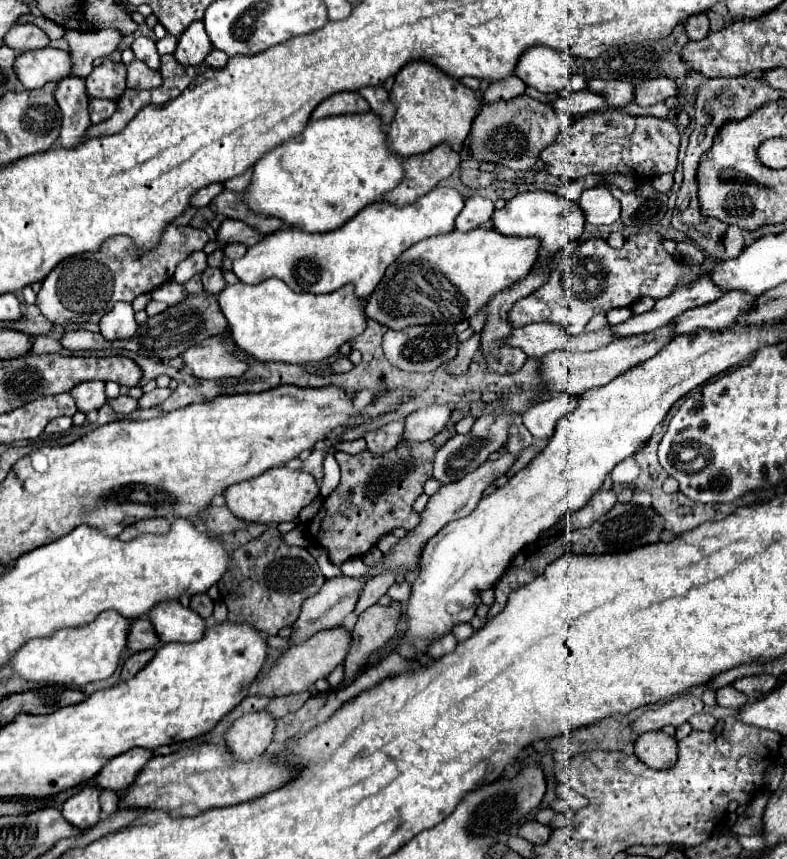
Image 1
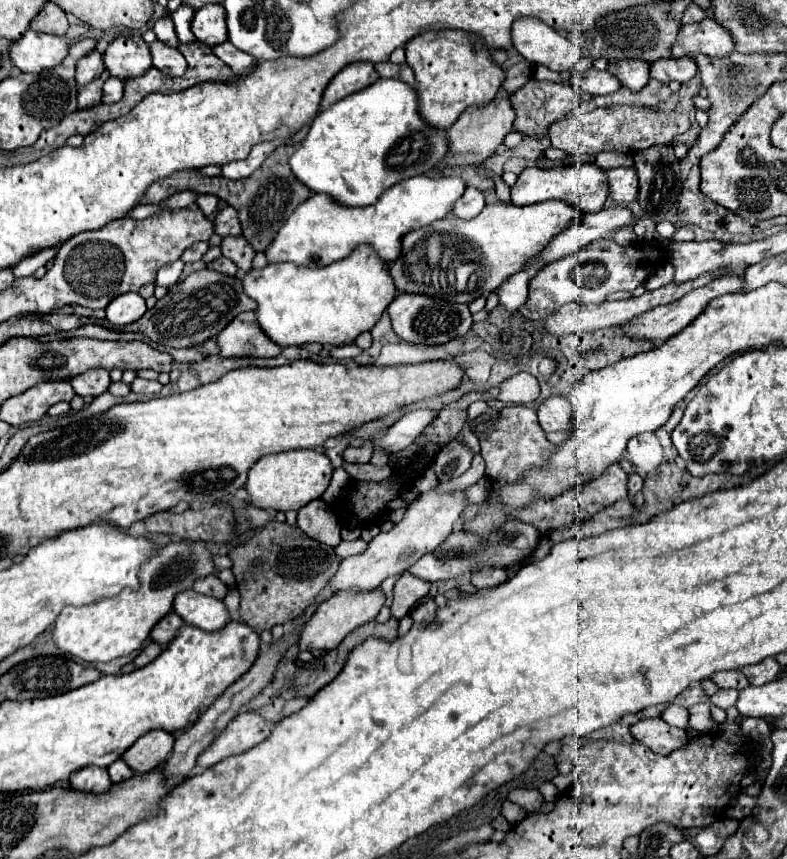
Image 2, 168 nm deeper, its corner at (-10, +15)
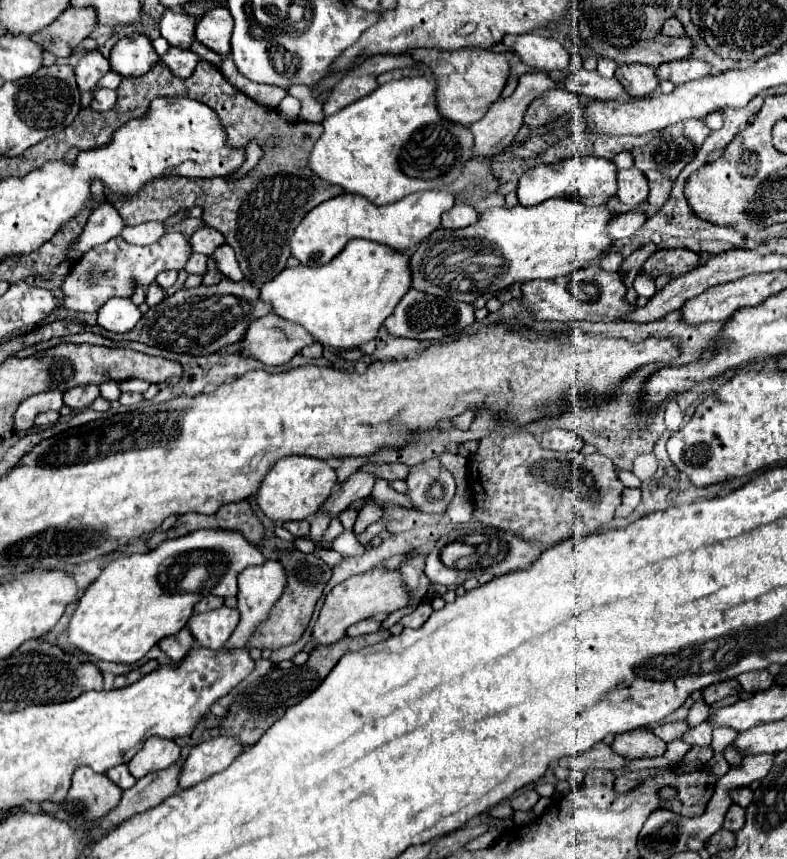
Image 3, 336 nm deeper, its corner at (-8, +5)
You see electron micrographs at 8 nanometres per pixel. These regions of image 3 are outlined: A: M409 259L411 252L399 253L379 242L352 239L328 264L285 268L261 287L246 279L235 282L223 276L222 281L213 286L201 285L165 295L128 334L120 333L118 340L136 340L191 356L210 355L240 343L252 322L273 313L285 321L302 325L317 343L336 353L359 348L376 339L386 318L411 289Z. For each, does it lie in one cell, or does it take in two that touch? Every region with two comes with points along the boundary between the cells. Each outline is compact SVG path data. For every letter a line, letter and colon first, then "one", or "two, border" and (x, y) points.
A: two, border (261, 287), (259, 289), (259, 298), (268, 303), (272, 307), (273, 312)

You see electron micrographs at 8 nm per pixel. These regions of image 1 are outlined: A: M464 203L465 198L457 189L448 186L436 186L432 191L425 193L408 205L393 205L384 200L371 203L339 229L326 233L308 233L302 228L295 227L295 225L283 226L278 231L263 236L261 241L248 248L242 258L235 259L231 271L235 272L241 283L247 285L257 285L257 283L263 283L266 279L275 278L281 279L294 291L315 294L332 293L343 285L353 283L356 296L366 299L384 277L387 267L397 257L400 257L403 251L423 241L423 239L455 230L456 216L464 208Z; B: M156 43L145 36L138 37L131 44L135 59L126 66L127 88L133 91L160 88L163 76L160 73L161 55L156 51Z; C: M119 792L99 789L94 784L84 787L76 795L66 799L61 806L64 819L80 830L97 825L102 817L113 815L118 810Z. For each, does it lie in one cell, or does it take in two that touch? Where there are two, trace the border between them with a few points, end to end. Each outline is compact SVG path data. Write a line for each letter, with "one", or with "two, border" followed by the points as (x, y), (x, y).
A: one
B: two, border (135, 59), (139, 58), (150, 67), (158, 70)
C: two, border (100, 789), (98, 802), (102, 816)

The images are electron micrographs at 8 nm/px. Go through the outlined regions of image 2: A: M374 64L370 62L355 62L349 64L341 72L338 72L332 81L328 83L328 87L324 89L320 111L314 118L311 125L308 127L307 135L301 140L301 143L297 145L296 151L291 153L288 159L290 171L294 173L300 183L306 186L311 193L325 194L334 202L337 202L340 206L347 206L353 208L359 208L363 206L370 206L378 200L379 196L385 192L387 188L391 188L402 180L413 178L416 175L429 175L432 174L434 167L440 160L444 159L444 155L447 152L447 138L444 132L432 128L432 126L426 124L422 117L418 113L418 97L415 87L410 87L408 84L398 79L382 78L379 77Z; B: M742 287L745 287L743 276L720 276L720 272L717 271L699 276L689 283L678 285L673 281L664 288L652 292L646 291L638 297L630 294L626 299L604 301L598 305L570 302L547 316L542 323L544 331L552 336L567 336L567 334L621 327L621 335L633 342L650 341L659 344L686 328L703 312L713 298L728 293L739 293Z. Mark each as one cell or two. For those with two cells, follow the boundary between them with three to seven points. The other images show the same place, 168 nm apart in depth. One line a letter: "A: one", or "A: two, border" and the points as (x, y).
A: two, border (379, 79), (360, 91), (346, 95), (328, 107), (320, 109)
B: two, border (719, 276), (708, 283), (695, 287), (670, 303), (658, 305), (633, 317), (621, 326)

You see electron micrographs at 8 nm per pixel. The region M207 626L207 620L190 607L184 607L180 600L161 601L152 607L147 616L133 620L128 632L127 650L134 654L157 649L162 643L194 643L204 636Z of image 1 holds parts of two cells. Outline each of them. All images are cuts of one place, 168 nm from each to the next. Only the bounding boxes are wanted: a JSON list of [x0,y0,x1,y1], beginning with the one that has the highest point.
[[148,599,208,644],[127,615,162,654]]

